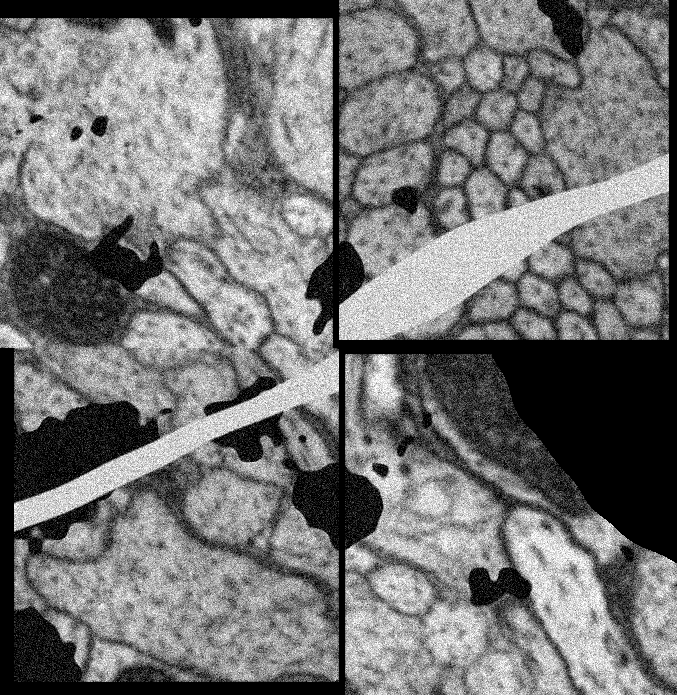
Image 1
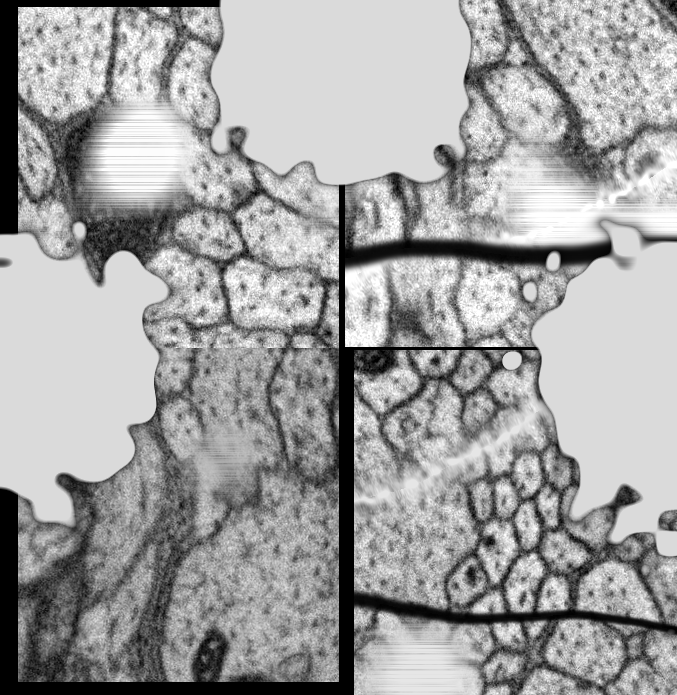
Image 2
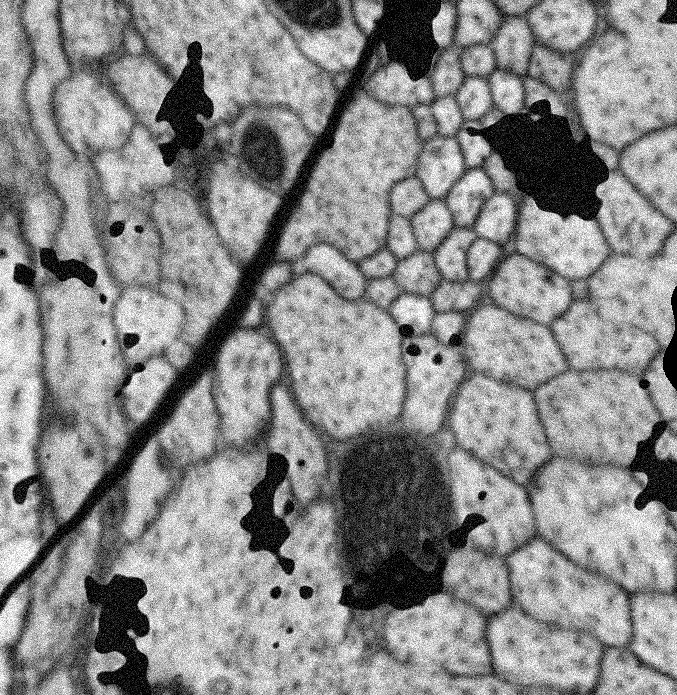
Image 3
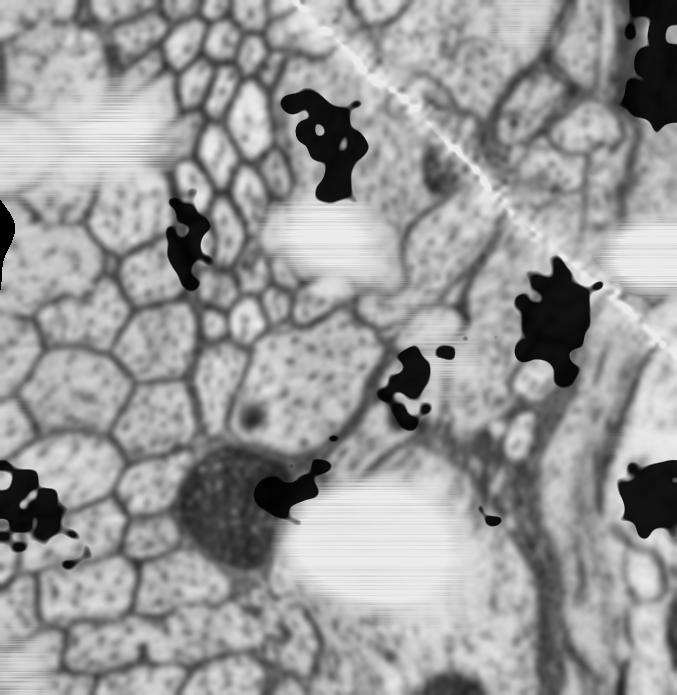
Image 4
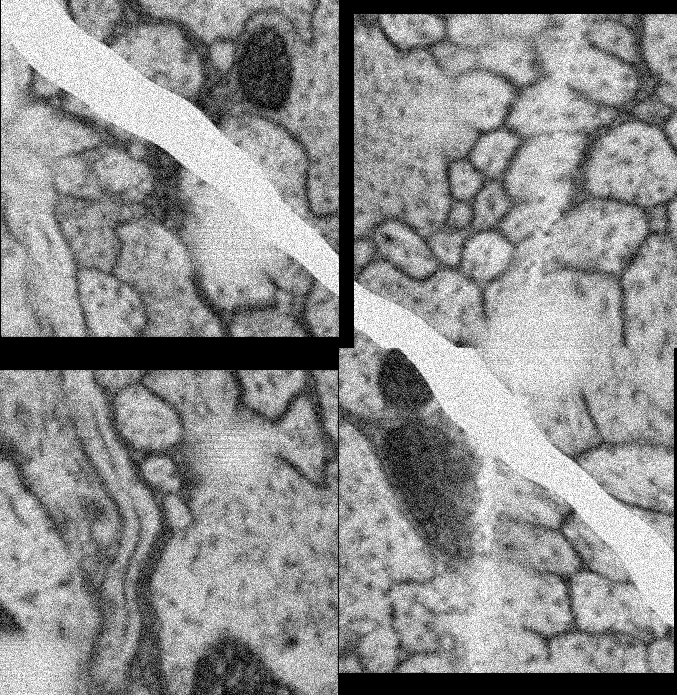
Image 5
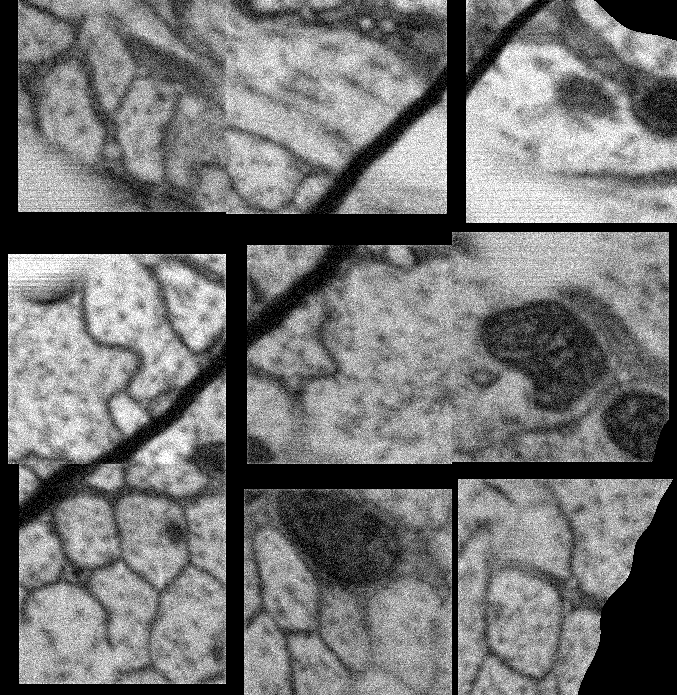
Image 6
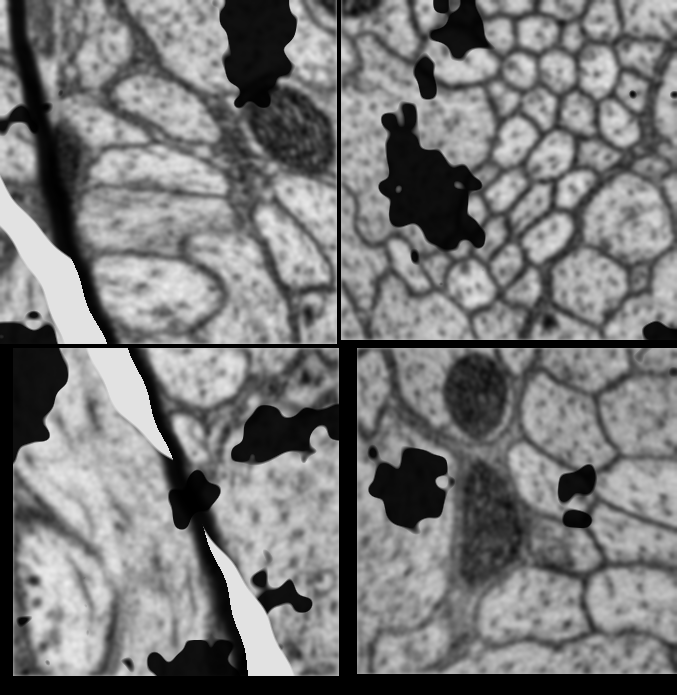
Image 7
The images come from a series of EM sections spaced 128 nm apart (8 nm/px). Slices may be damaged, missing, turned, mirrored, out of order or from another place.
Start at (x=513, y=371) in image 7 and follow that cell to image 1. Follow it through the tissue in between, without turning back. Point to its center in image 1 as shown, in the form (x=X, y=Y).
(x=441, y=13)

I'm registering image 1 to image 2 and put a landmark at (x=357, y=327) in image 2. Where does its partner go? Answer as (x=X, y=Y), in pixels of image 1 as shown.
(x=523, y=547)

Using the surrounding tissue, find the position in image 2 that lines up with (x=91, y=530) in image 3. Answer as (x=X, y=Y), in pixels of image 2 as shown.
(x=161, y=505)

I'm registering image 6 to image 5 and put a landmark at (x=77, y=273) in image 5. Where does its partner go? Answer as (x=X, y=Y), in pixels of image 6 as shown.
(x=238, y=137)

